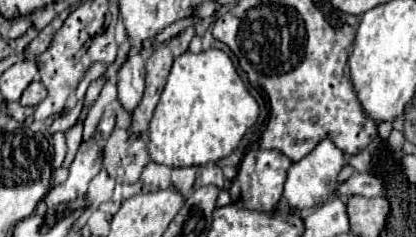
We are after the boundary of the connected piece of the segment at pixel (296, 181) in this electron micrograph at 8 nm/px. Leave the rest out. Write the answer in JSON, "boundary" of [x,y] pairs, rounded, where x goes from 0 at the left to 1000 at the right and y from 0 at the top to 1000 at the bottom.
{"boundary":[[[779,578],[731,671],[712,679],[697,696],[692,713],[692,747],[688,747],[688,781],[683,781],[683,831],[692,840],[697,873],[712,882],[745,882],[764,857],[774,857],[779,840],[793,831],[793,814],[808,797],[813,781],[813,730],[827,696],[827,646],[793,595],[793,578]]]}

